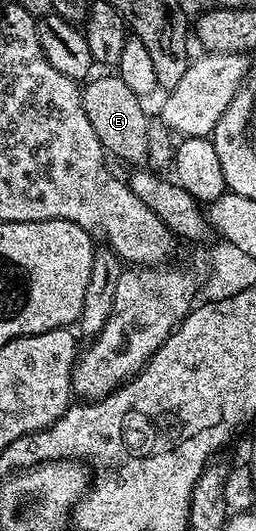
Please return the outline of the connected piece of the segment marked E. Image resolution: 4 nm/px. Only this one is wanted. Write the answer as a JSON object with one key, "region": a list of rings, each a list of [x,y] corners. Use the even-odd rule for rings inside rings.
{"region":[[[119,76],[113,78],[97,78],[84,83],[81,99],[83,112],[87,112],[87,120],[91,120],[91,128],[95,128],[95,136],[99,136],[101,147],[106,155],[122,158],[130,162],[130,167],[137,168],[146,161],[148,152],[148,125],[145,110],[140,106],[139,95],[131,92],[127,84]]]}

